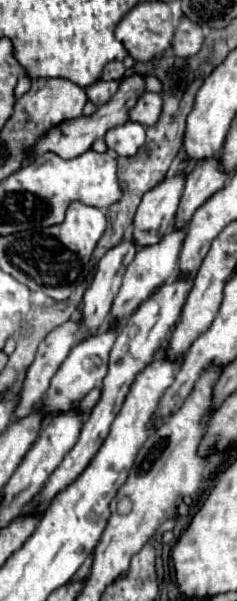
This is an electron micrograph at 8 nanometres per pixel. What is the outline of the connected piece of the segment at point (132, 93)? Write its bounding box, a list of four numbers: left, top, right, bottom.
[30,74,146,158]

